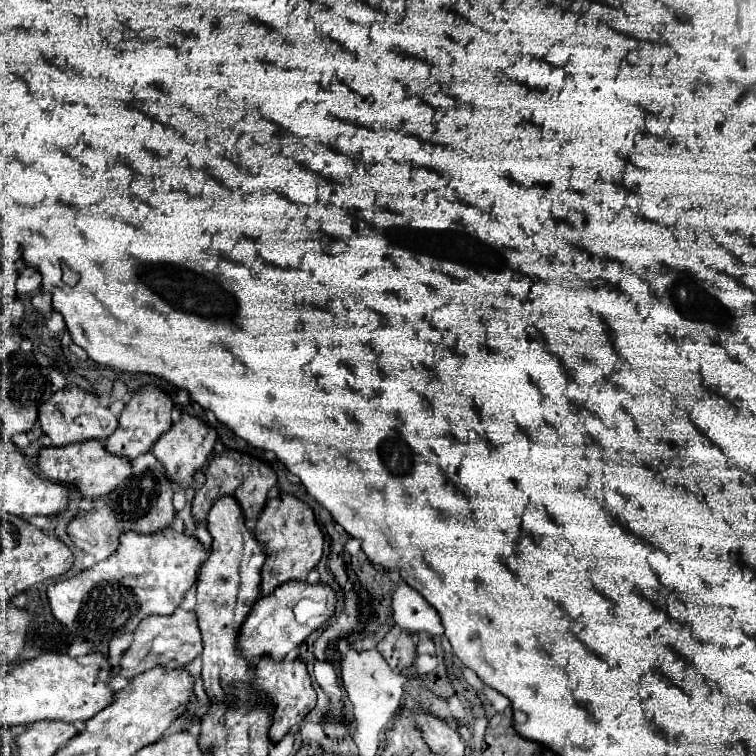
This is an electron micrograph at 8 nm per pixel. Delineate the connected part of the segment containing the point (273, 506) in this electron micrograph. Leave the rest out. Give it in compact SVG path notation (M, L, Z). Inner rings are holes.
M280 495L270 499L262 509L254 533L266 543L266 563L262 567L262 595L270 595L278 585L290 579L306 579L318 565L324 551L324 533L316 525L314 511L294 495Z

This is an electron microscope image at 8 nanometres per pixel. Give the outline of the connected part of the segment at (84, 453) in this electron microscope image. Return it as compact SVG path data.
M88 439L80 443L72 443L66 447L44 447L38 457L42 473L52 479L72 487L78 487L84 497L100 497L114 491L120 483L124 483L132 475L132 463L126 457L112 455L106 451L100 439Z

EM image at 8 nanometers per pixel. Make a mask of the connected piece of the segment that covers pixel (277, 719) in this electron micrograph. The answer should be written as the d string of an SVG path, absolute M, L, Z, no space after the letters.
M262 655L256 665L256 677L252 687L258 693L262 693L264 689L262 695L266 695L274 703L274 715L272 715L272 727L270 727L270 739L274 743L280 741L292 729L296 729L302 717L316 705L316 691L312 687L312 679L308 675L306 663L300 657L292 661L286 661L286 659L274 661L270 655Z

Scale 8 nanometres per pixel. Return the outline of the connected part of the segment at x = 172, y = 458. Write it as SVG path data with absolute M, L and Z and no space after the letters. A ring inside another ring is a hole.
M182 417L178 423L172 425L170 431L166 431L152 447L152 453L156 455L156 459L164 465L166 473L180 485L180 487L194 487L194 473L198 469L202 469L208 461L208 457L214 451L218 433L214 427L202 423L198 417Z

